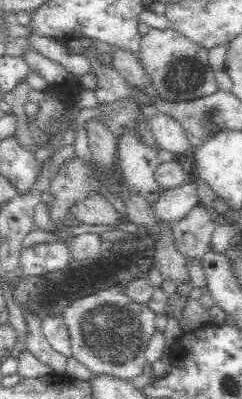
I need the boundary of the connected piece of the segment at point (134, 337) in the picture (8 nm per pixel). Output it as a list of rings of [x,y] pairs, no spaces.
[[[116,285],[101,289],[95,296],[86,296],[68,306],[62,314],[71,338],[73,358],[94,376],[111,376],[132,381],[144,372],[144,352],[156,332],[156,314],[148,306],[136,305],[126,297],[125,287]]]

